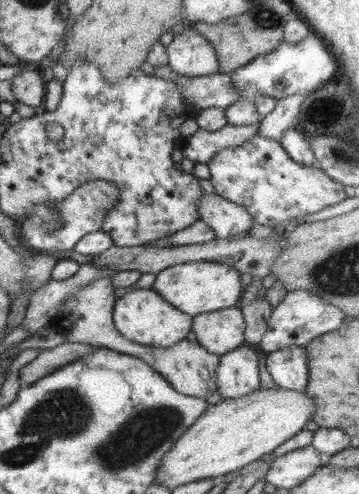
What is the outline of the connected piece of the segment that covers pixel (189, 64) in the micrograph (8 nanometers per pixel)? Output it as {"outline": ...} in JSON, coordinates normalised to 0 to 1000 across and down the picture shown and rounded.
{"outline":[[[524,51],[507,67],[482,71],[479,85],[462,95],[468,136],[521,156],[563,156],[610,146],[602,103],[565,71]]]}

